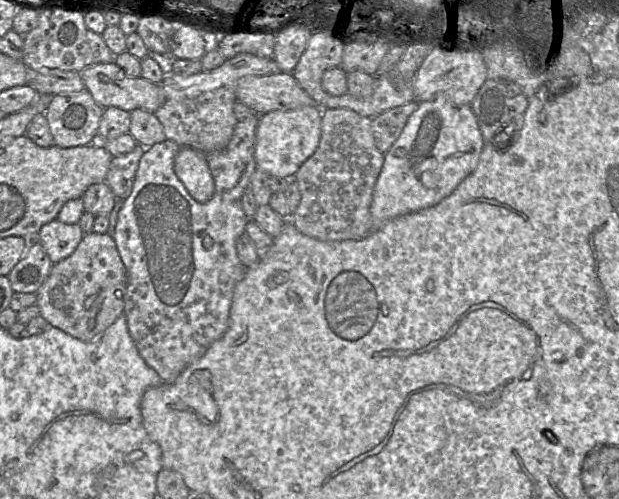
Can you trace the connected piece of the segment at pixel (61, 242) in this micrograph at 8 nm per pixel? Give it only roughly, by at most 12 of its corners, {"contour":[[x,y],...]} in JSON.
{"contour":[[54,219],[35,240],[54,264],[71,255],[83,236],[78,223]]}

